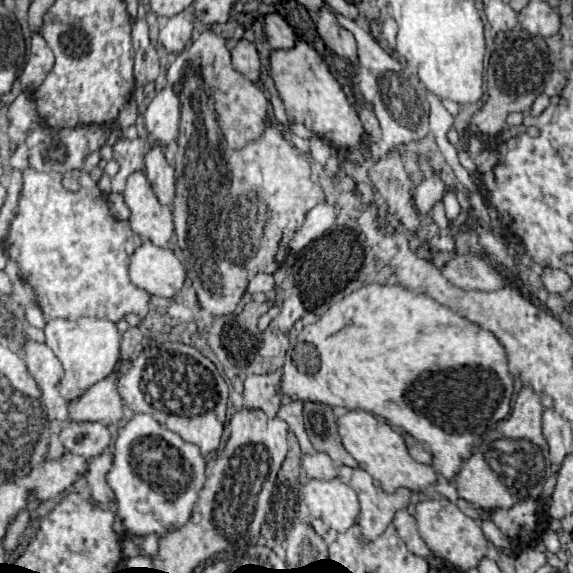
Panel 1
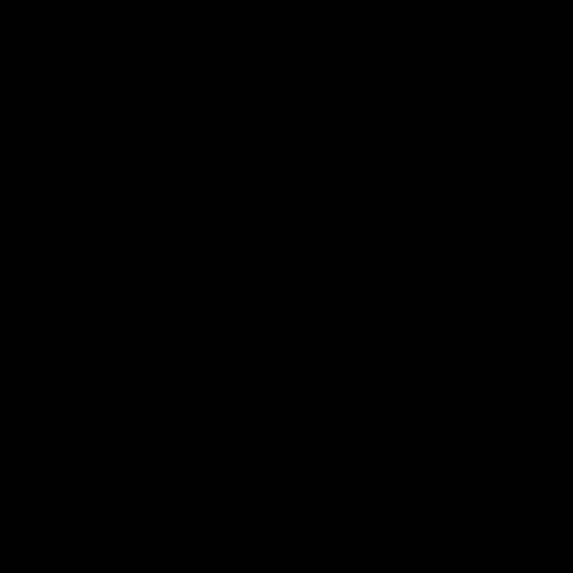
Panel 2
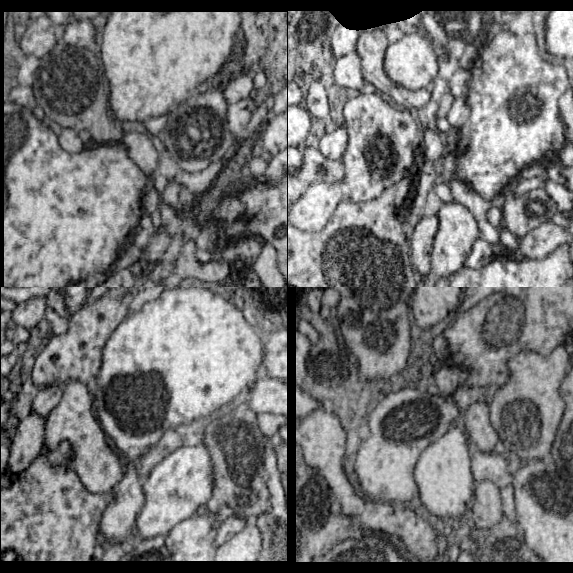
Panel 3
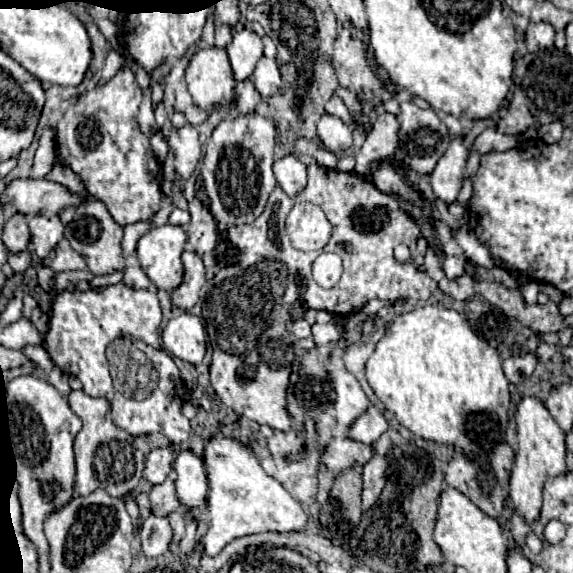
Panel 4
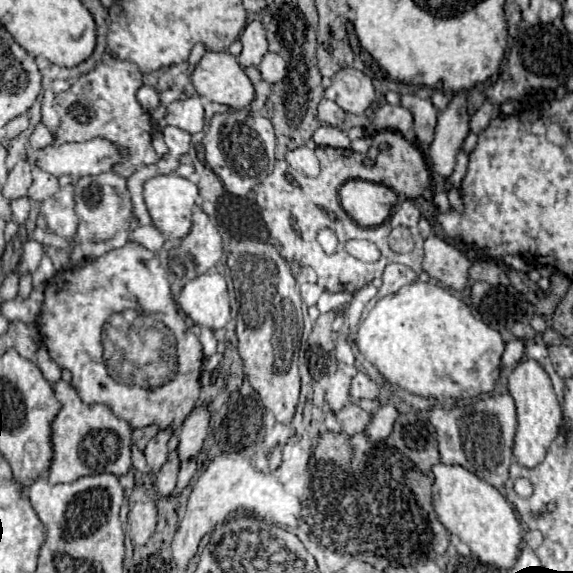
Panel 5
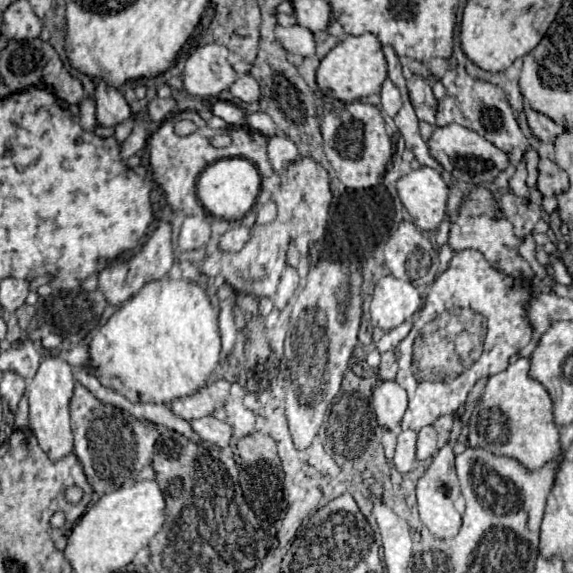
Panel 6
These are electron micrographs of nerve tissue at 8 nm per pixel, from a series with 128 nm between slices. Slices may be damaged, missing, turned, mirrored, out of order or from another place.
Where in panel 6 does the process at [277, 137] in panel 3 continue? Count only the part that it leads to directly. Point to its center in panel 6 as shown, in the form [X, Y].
[246, 90]

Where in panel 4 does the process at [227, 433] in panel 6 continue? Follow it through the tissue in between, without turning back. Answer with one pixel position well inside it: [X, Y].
[342, 452]

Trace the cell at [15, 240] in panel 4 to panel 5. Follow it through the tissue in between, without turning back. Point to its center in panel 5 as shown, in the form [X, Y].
[18, 180]

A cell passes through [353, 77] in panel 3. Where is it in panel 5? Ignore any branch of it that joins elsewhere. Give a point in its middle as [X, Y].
[272, 68]

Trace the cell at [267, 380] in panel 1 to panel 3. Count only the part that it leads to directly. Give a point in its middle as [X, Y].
[268, 396]

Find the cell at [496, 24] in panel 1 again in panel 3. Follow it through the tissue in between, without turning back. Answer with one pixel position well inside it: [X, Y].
[80, 33]

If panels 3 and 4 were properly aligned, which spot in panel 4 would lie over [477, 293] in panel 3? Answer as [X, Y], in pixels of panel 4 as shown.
[146, 335]

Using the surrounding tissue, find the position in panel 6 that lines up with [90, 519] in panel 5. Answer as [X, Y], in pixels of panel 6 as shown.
[499, 501]

